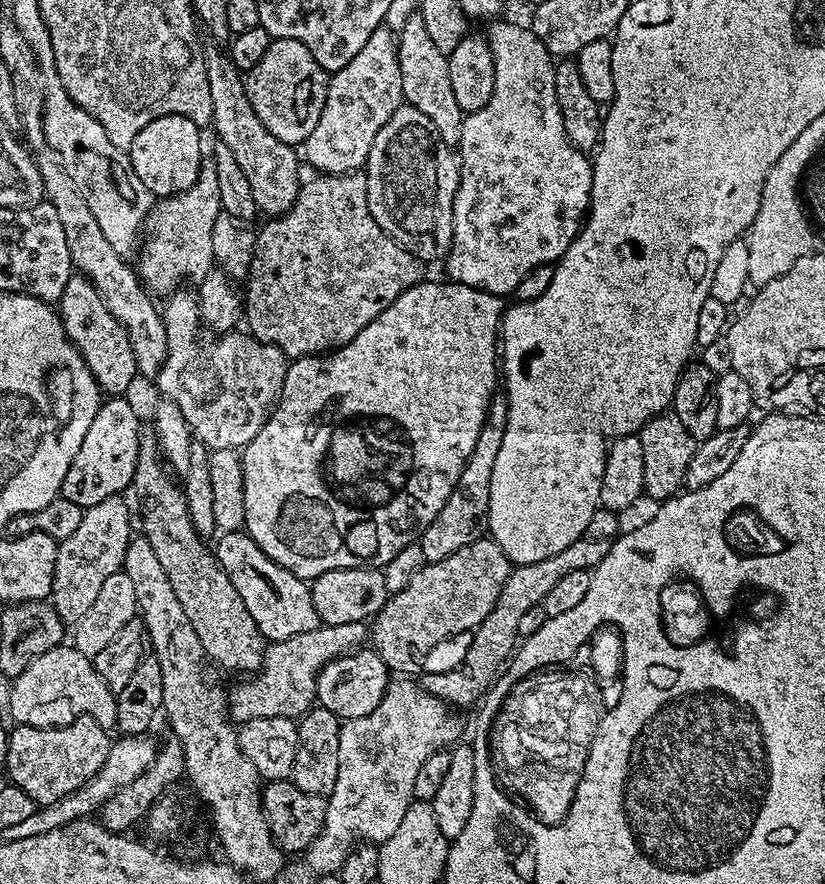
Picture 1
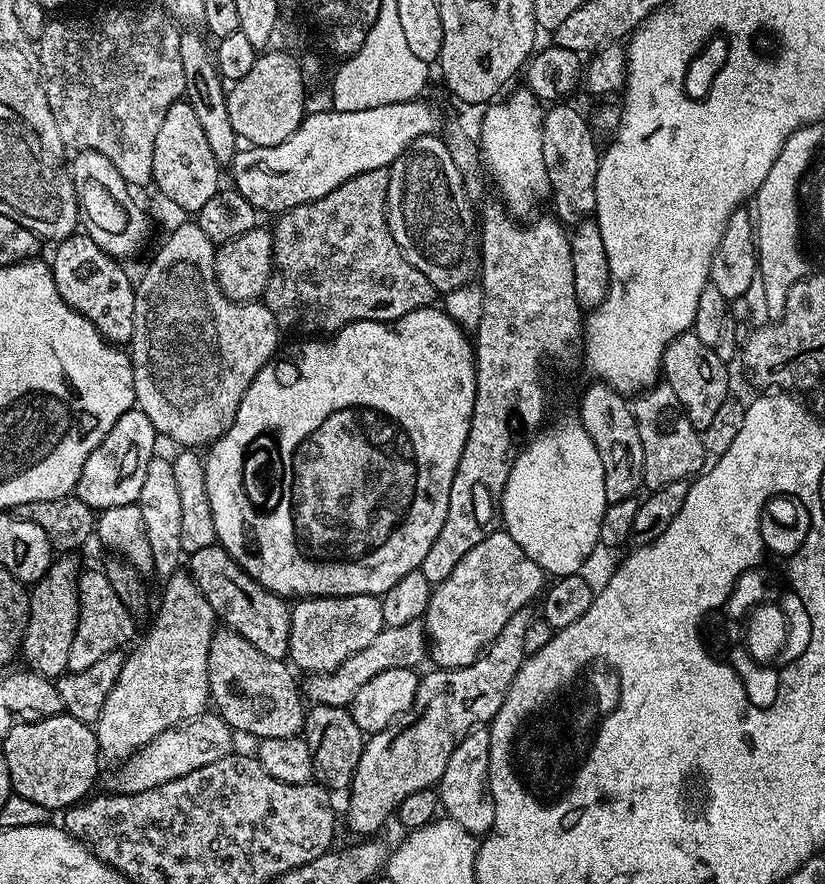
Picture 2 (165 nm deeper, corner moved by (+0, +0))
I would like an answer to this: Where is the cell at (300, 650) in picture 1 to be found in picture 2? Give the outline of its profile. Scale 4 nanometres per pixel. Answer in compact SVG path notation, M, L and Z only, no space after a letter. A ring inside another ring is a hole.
M423 619L414 622L406 622L403 626L386 626L370 642L364 650L358 650L346 662L342 662L340 668L332 672L321 672L307 677L302 684L302 692L312 704L325 704L326 706L338 706L339 708L351 705L354 694L374 678L374 674L382 674L382 670L398 670L399 668L419 669L419 664L426 660L426 637L424 634Z

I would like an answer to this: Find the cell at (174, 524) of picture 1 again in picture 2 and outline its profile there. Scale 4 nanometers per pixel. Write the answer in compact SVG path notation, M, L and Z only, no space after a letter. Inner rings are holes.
M220 628L213 633L207 652L209 697L215 711L233 731L256 736L258 740L299 735L304 728L306 708L293 675L293 669L284 660L266 657L231 629Z

